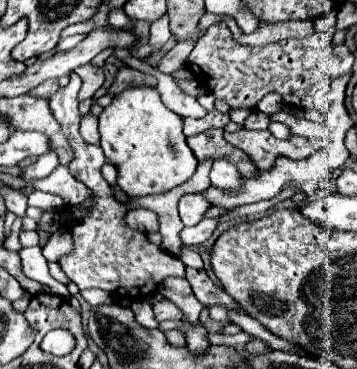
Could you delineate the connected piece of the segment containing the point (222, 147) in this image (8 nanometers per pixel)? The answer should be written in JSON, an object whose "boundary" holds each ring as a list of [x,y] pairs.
{"boundary":[[[211,128],[207,132],[195,134],[195,136],[187,138],[187,144],[199,162],[205,158],[213,158],[213,160],[227,158],[227,160],[235,162],[235,166],[239,168],[239,172],[245,178],[257,178],[261,174],[261,170],[253,164],[253,160],[243,150],[235,148],[233,144],[227,144],[221,128]]]}

